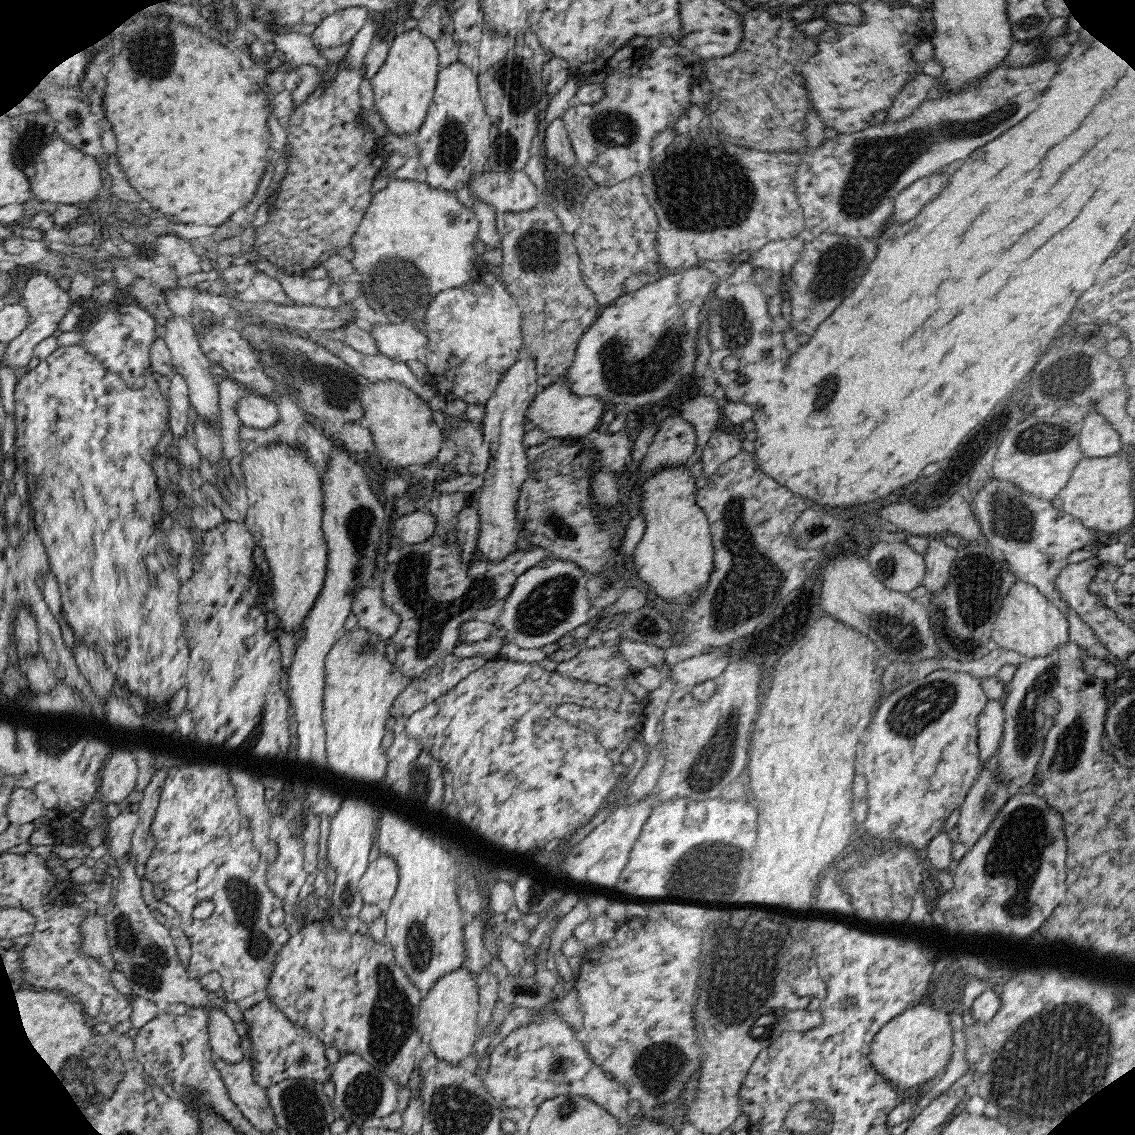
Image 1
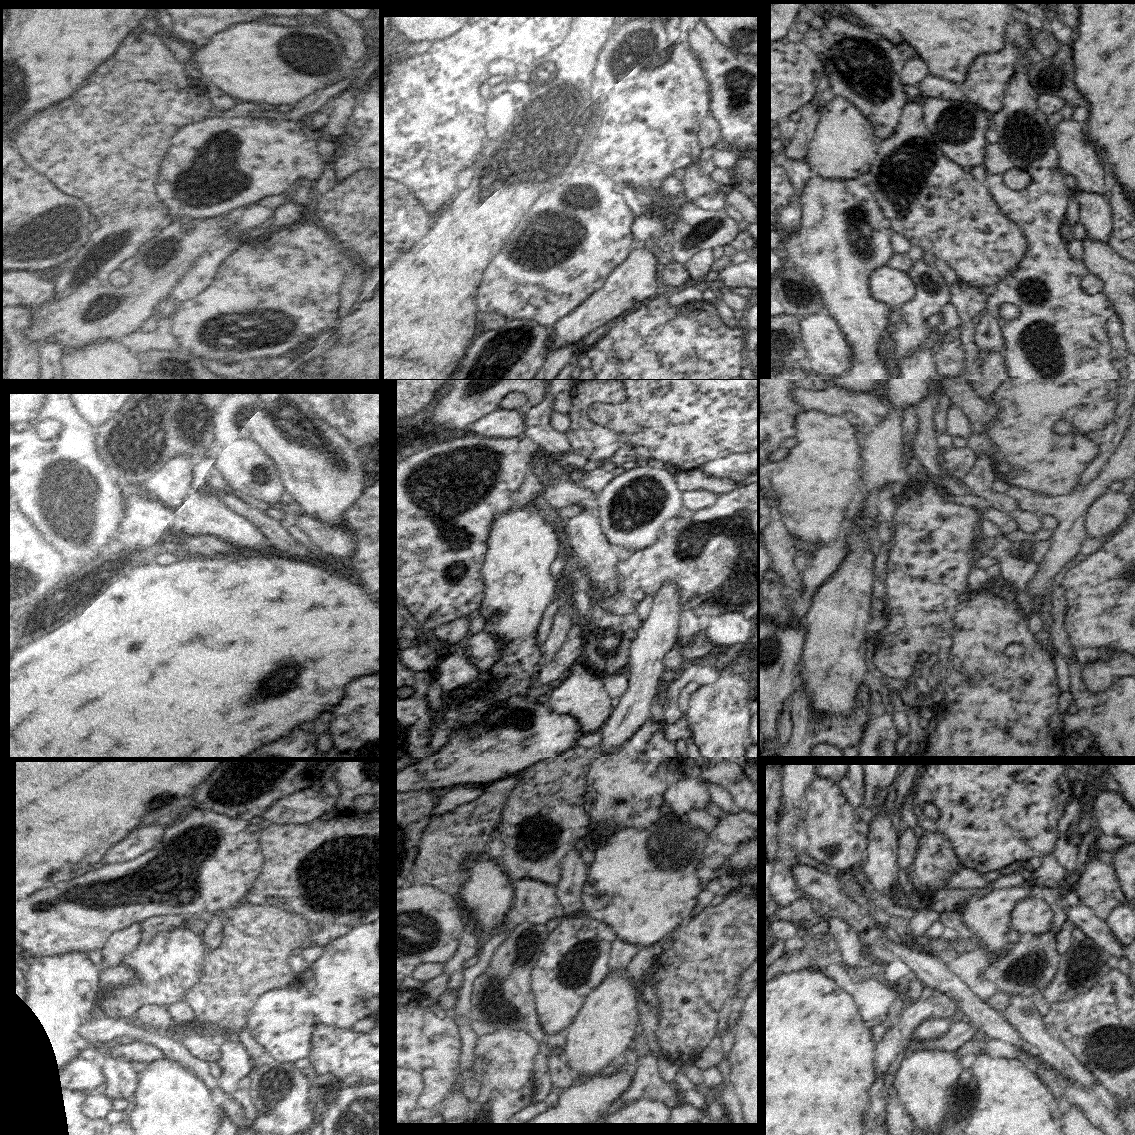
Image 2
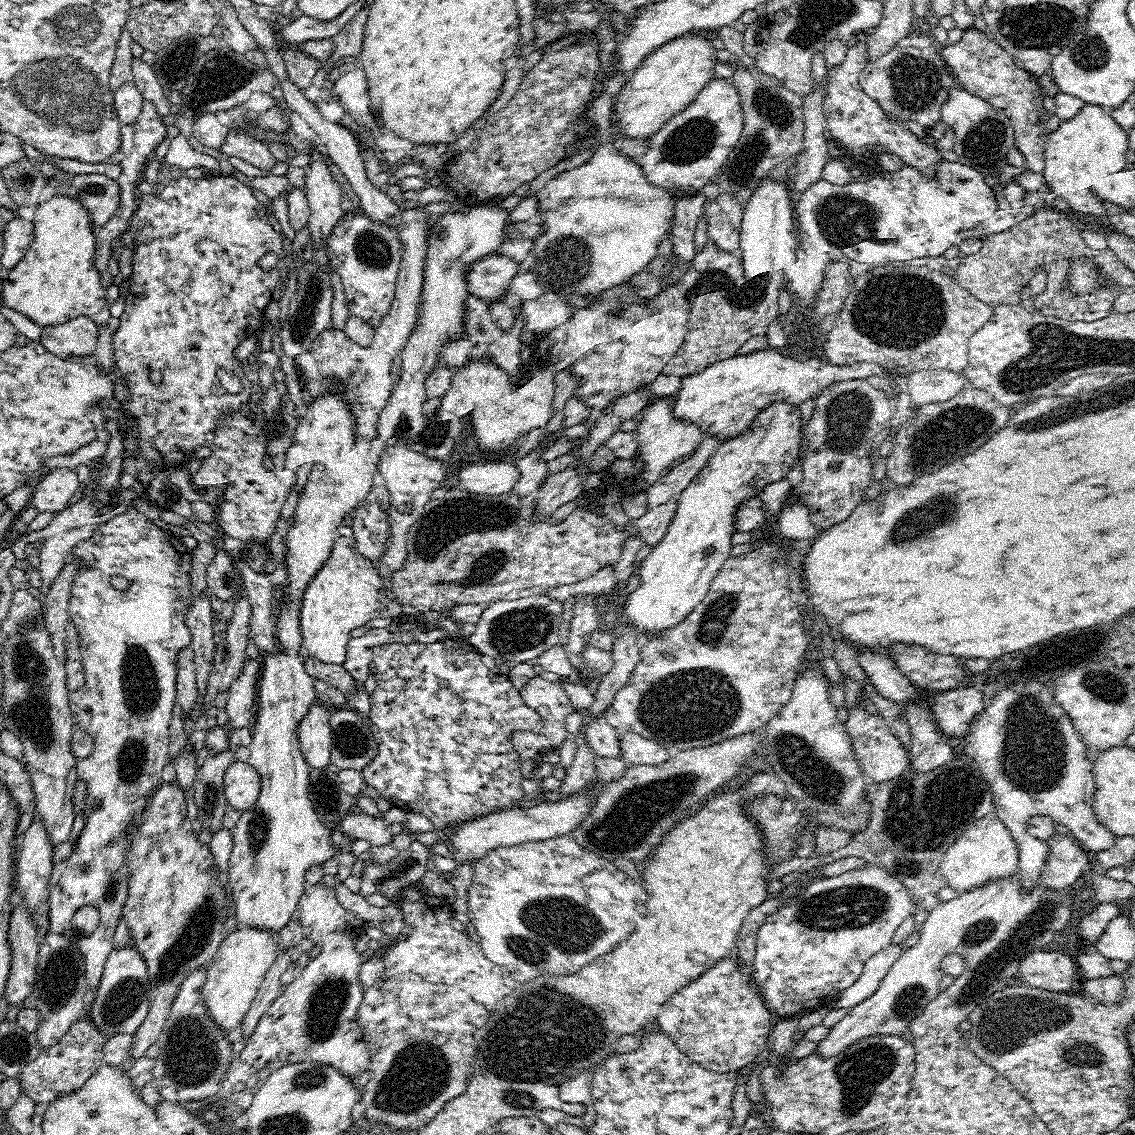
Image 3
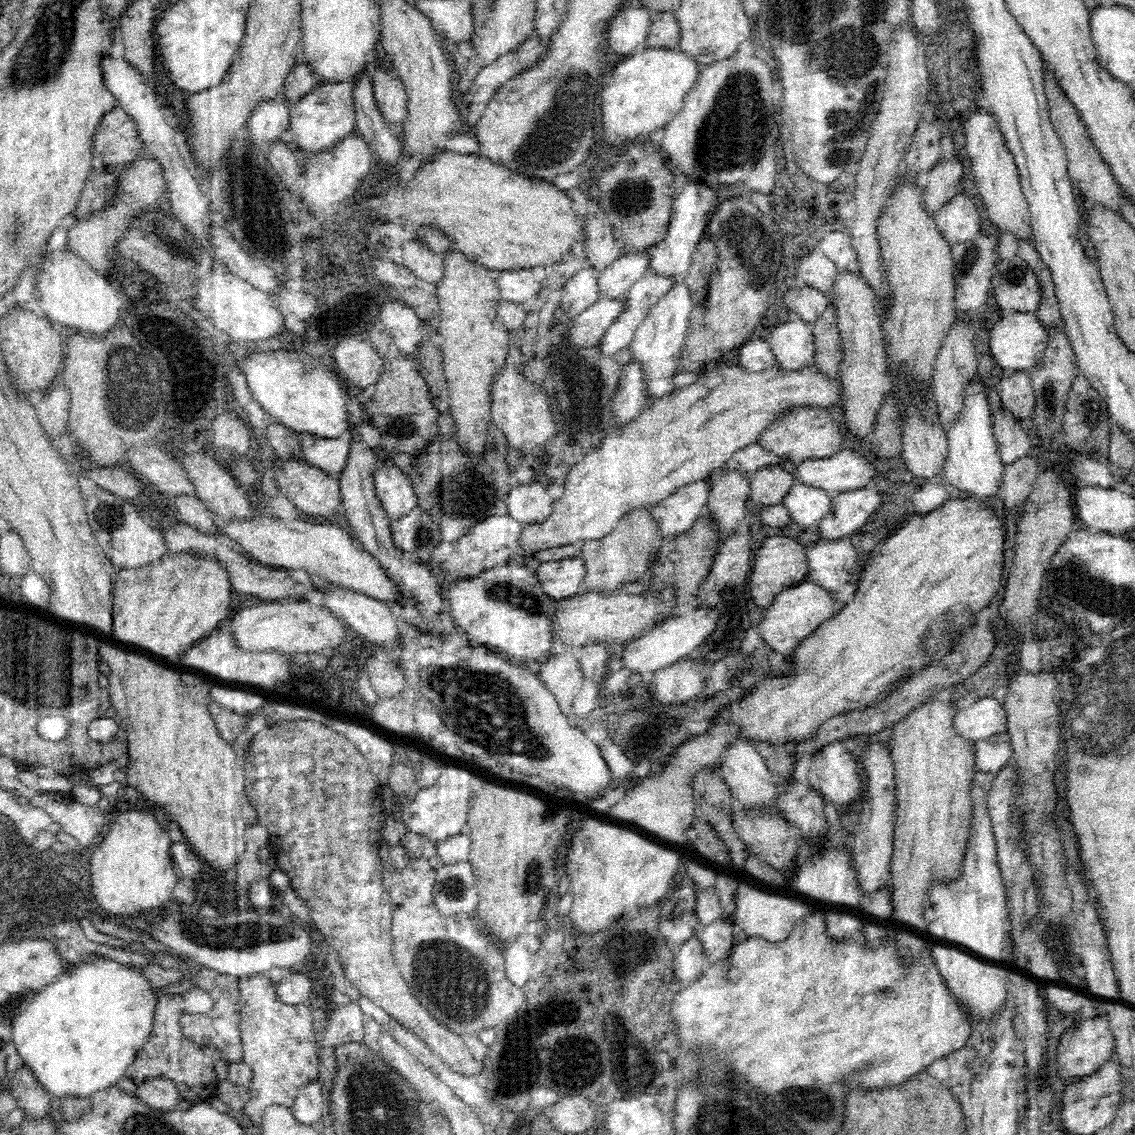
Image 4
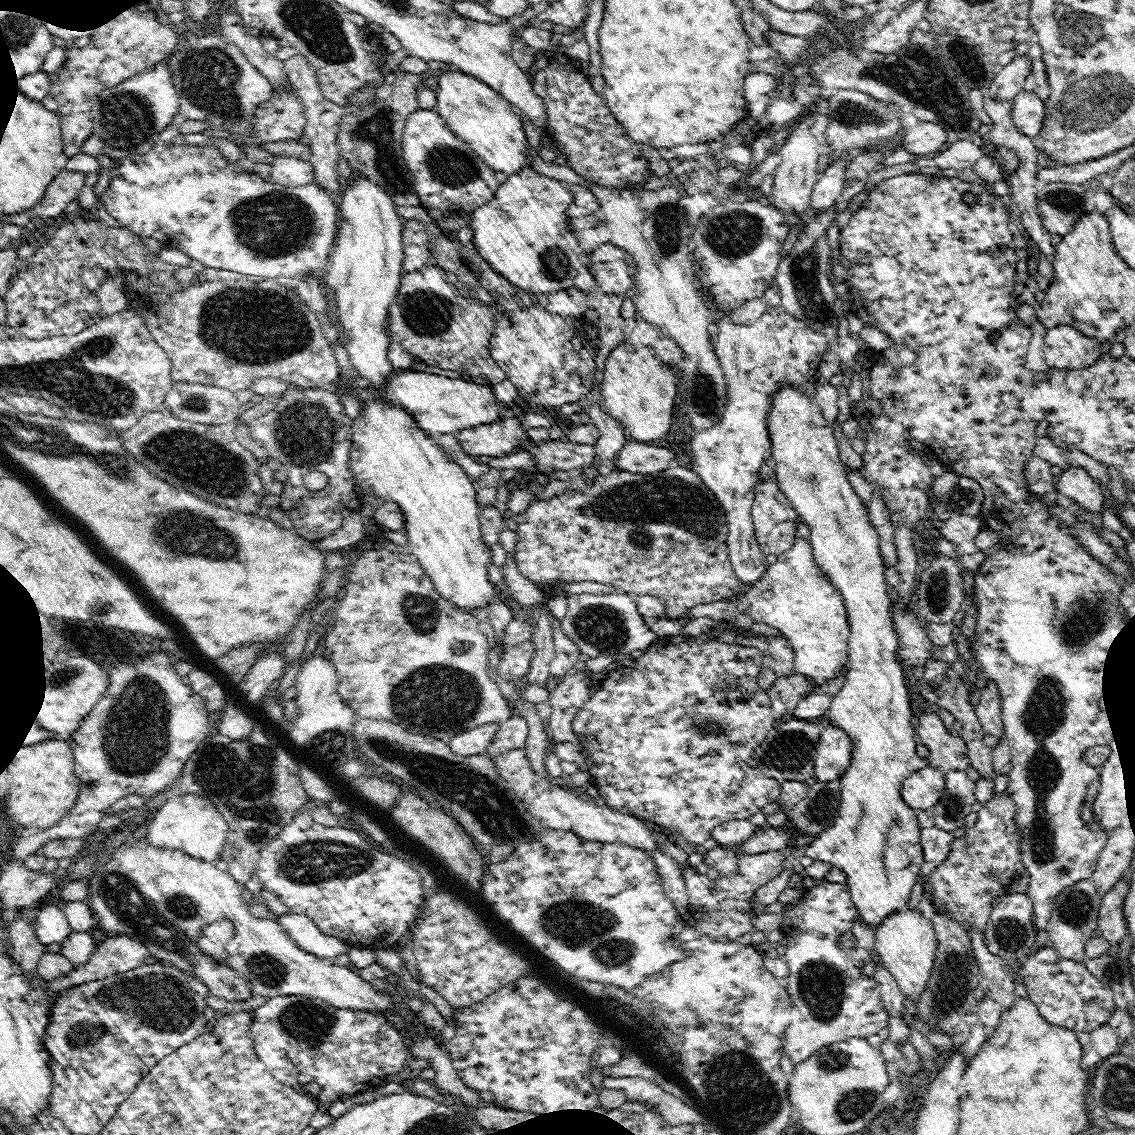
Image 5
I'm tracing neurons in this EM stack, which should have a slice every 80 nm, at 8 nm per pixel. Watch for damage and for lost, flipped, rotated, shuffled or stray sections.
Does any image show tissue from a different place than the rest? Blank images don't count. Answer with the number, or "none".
4

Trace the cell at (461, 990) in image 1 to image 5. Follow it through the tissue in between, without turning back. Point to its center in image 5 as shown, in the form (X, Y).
(904, 941)

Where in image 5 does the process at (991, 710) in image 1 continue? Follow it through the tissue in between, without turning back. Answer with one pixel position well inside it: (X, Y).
(302, 931)

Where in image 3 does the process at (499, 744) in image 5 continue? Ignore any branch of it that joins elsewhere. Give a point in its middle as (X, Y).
(603, 737)

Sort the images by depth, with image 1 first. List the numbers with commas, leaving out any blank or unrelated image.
1, 2, 3, 5

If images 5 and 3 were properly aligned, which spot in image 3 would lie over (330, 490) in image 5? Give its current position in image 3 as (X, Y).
(820, 478)

